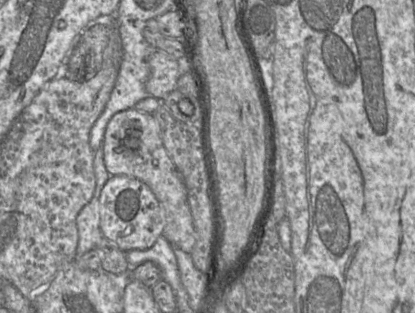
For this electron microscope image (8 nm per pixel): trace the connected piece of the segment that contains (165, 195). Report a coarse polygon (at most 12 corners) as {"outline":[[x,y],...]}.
{"outline":[[117,112],[102,147],[111,175],[150,187],[162,236],[190,254],[187,188],[154,115]]}

